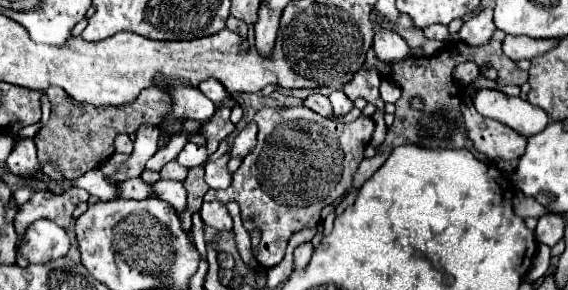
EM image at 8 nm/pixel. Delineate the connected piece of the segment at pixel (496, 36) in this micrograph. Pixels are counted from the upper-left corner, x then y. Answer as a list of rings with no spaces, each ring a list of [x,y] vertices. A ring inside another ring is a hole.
[[[496,30],[492,34],[490,42],[482,44],[482,46],[470,46],[466,42],[452,40],[448,44],[444,44],[444,48],[435,56],[410,56],[410,58],[402,58],[400,62],[390,62],[390,64],[378,60],[374,50],[370,50],[368,58],[364,62],[364,68],[376,68],[380,76],[384,76],[384,68],[388,68],[390,70],[390,78],[396,80],[400,84],[400,88],[402,88],[402,98],[396,104],[396,120],[388,128],[384,144],[376,148],[376,156],[374,158],[360,162],[358,172],[356,172],[354,180],[352,180],[352,186],[360,188],[386,162],[386,158],[390,156],[394,146],[416,144],[416,146],[422,146],[422,148],[452,148],[452,150],[468,148],[468,150],[472,150],[472,142],[468,140],[466,126],[464,126],[464,120],[462,120],[462,110],[460,110],[462,94],[460,92],[453,95],[450,94],[450,87],[461,87],[461,84],[451,74],[458,64],[470,60],[470,62],[478,64],[478,66],[488,64],[488,66],[496,68],[498,70],[498,78],[496,78],[498,84],[502,84],[502,86],[512,86],[512,84],[522,86],[528,80],[528,72],[518,70],[516,64],[502,52],[502,42],[500,40],[504,36],[506,36],[504,32]],[[414,96],[422,98],[422,102],[424,102],[422,110],[412,110],[410,108],[410,102],[412,102]],[[438,130],[440,130],[440,142],[432,142],[432,138],[434,138],[432,132],[438,132]]]

